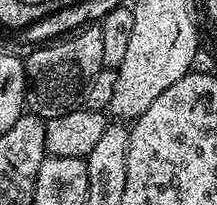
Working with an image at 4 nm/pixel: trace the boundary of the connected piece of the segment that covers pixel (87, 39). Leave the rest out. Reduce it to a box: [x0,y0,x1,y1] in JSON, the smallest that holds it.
[23,22,104,122]

